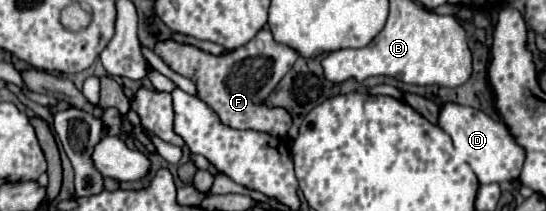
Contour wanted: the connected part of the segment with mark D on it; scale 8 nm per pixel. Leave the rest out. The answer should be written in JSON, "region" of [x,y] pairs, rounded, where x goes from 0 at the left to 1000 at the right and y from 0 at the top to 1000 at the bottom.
{"region":[[[819,493],[819,512],[808,521],[804,597],[826,645],[833,711],[841,739],[863,787],[874,853],[881,872],[899,863],[925,863],[925,853],[947,853],[962,768],[962,711],[943,673],[932,597],[918,569],[903,569],[881,521],[841,502],[841,493]]]}

